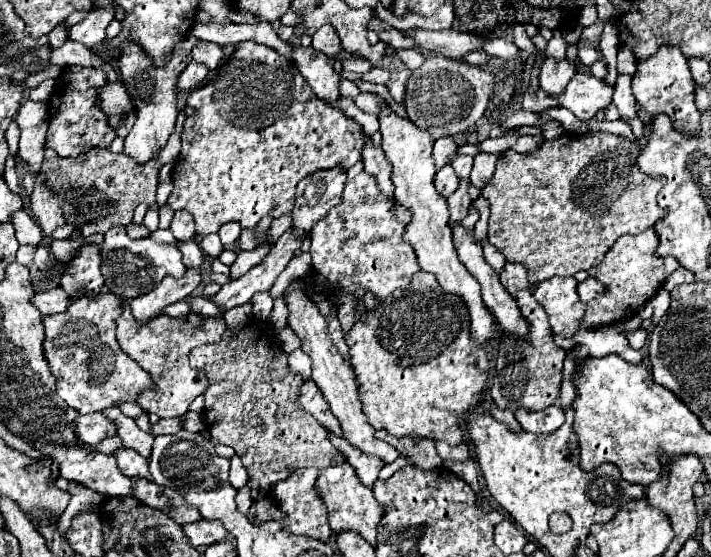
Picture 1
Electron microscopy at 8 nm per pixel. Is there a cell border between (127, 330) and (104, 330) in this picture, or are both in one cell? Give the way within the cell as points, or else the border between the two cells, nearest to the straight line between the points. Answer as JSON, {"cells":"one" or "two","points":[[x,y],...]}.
{"cells":"two","points":[[122,298],[123,313],[117,320],[116,341],[120,349],[128,357],[136,361],[140,367],[148,371],[153,379]]}

